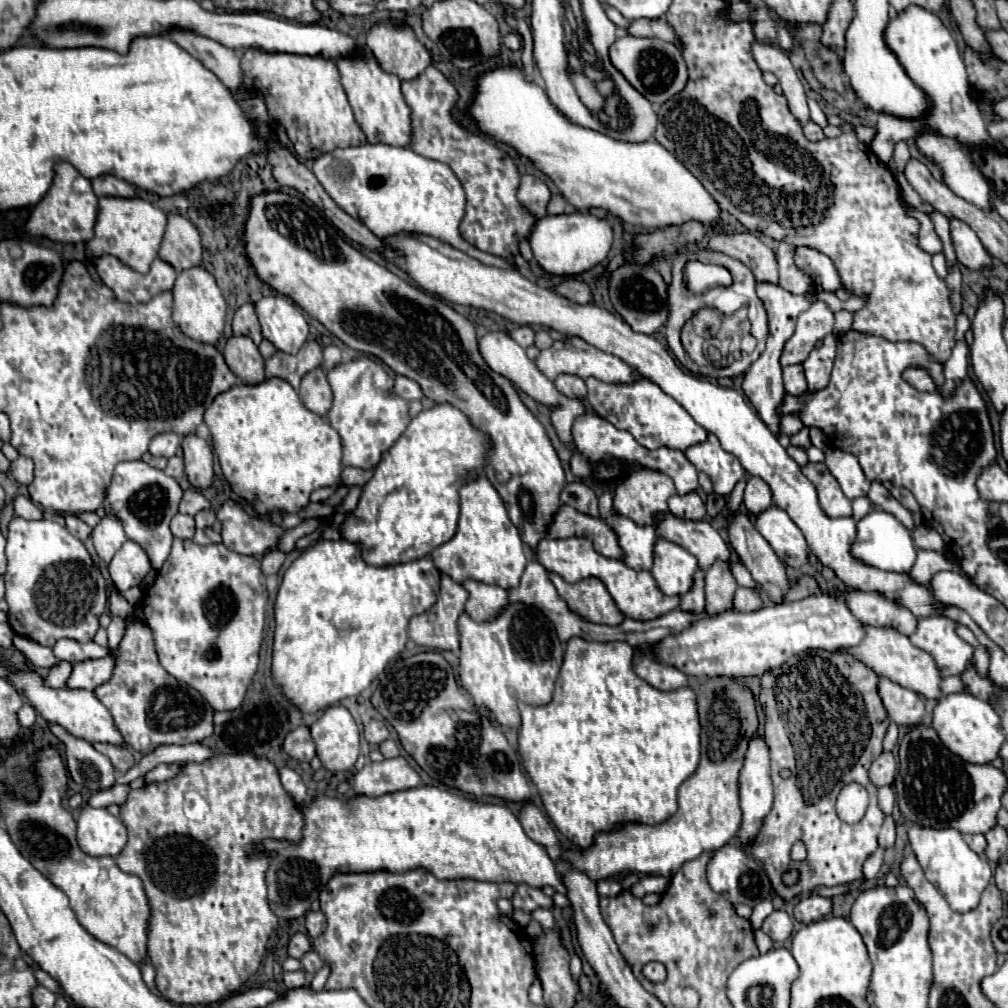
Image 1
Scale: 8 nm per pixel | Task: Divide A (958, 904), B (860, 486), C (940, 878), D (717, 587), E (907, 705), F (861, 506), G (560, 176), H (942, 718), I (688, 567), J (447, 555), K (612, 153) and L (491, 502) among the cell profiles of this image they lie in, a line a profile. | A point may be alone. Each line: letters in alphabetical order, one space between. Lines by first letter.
A C
B
D
E
F
G K
H
I
J L

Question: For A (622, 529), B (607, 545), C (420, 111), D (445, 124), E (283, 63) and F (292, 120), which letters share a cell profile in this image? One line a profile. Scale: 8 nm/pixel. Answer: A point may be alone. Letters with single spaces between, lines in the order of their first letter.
A
B
C D
E F

